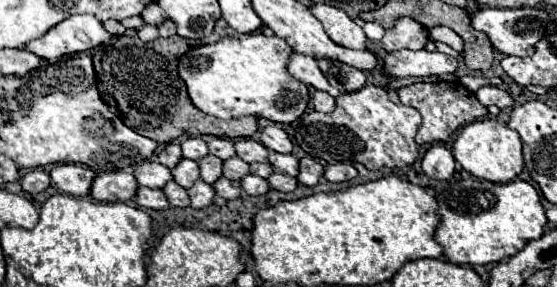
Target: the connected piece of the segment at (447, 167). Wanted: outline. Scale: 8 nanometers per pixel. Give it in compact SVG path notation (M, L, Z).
M433 144L423 156L423 172L433 180L449 180L455 172L455 158L443 144Z

